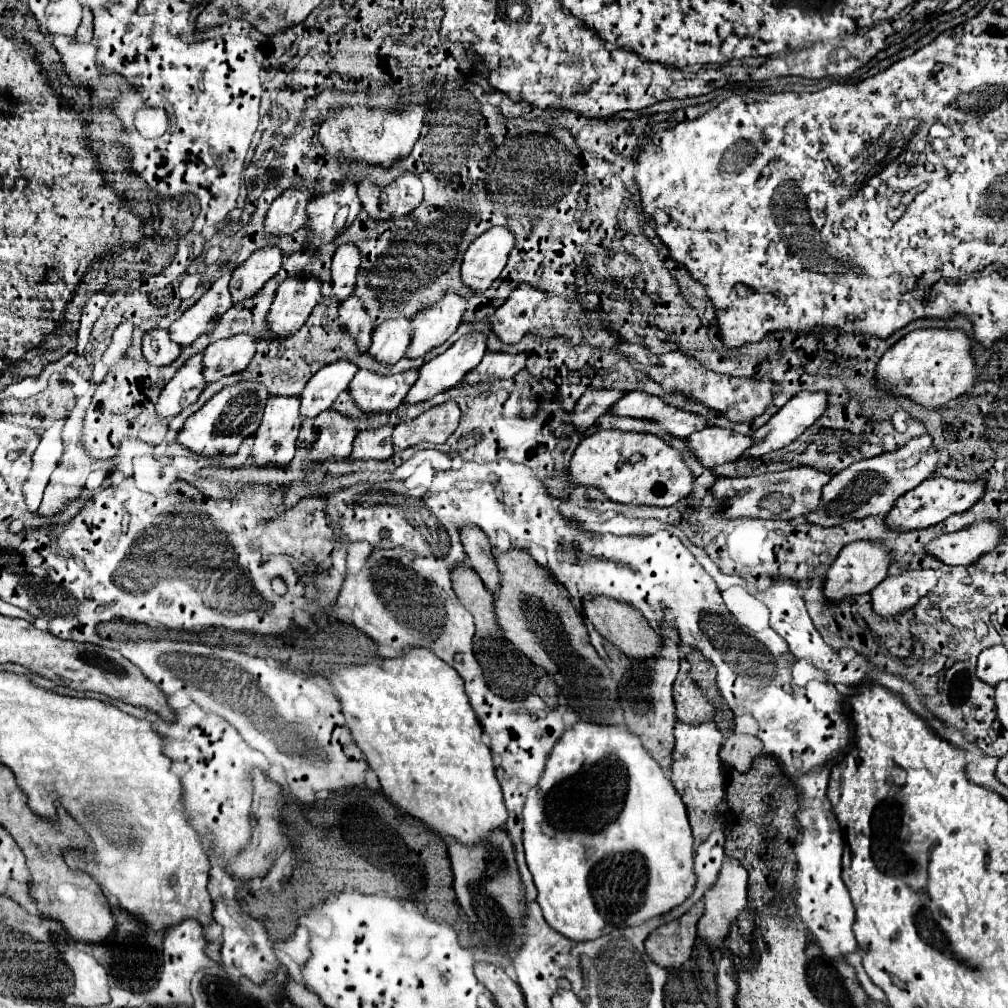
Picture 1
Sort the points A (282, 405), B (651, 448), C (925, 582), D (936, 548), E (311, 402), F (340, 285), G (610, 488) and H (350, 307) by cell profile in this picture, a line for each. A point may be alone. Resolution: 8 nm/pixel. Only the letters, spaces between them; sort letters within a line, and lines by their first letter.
A
B G
C
D
E
F
H

